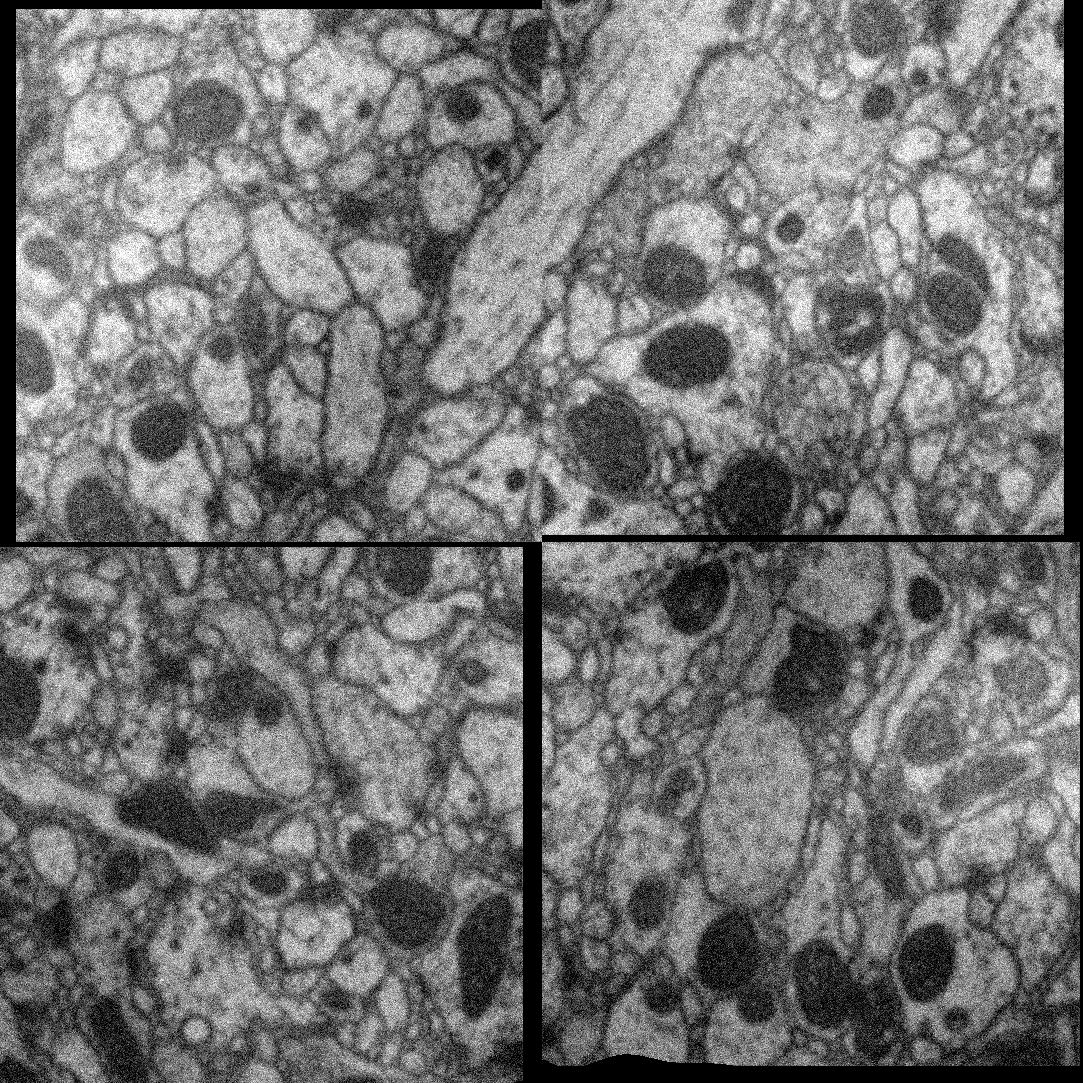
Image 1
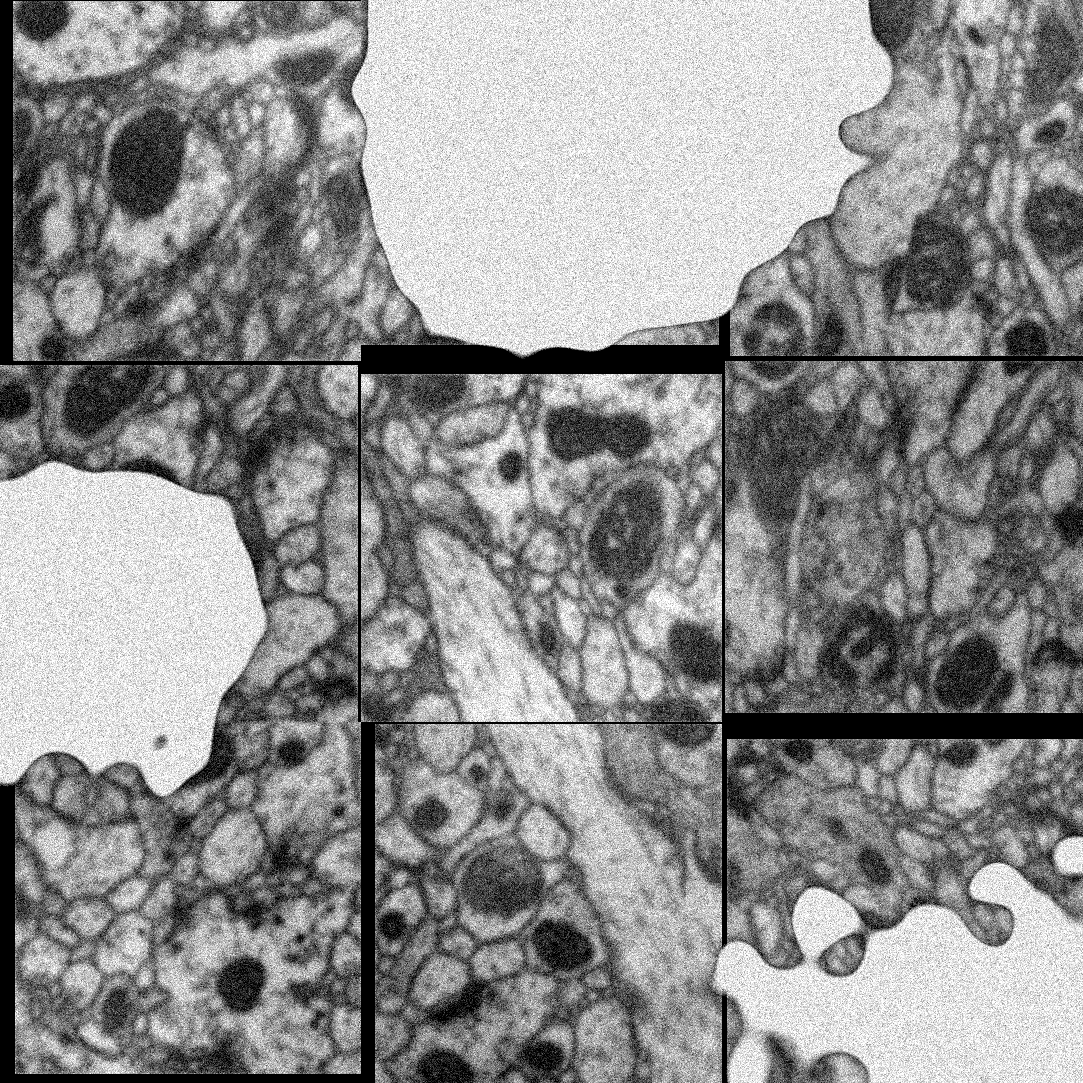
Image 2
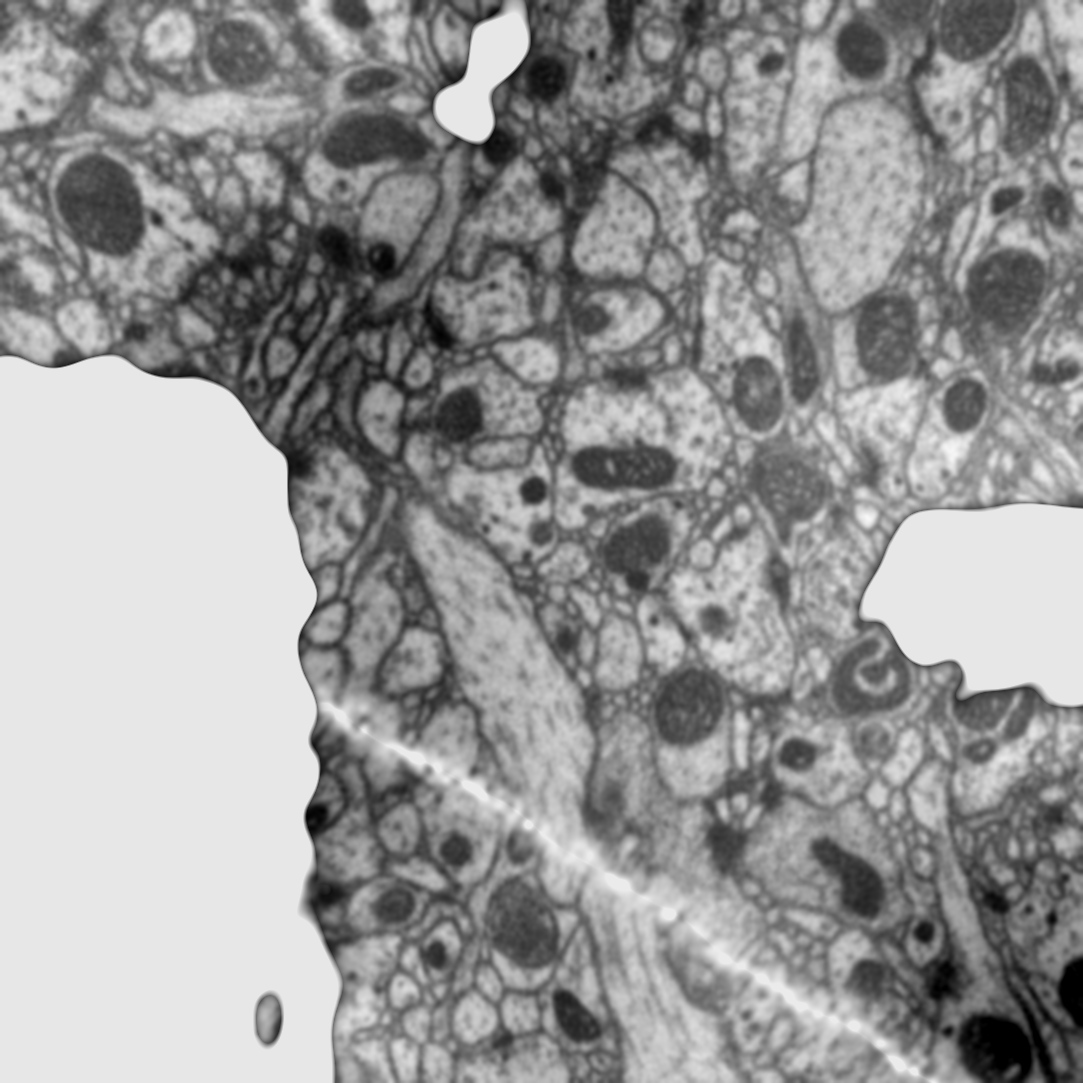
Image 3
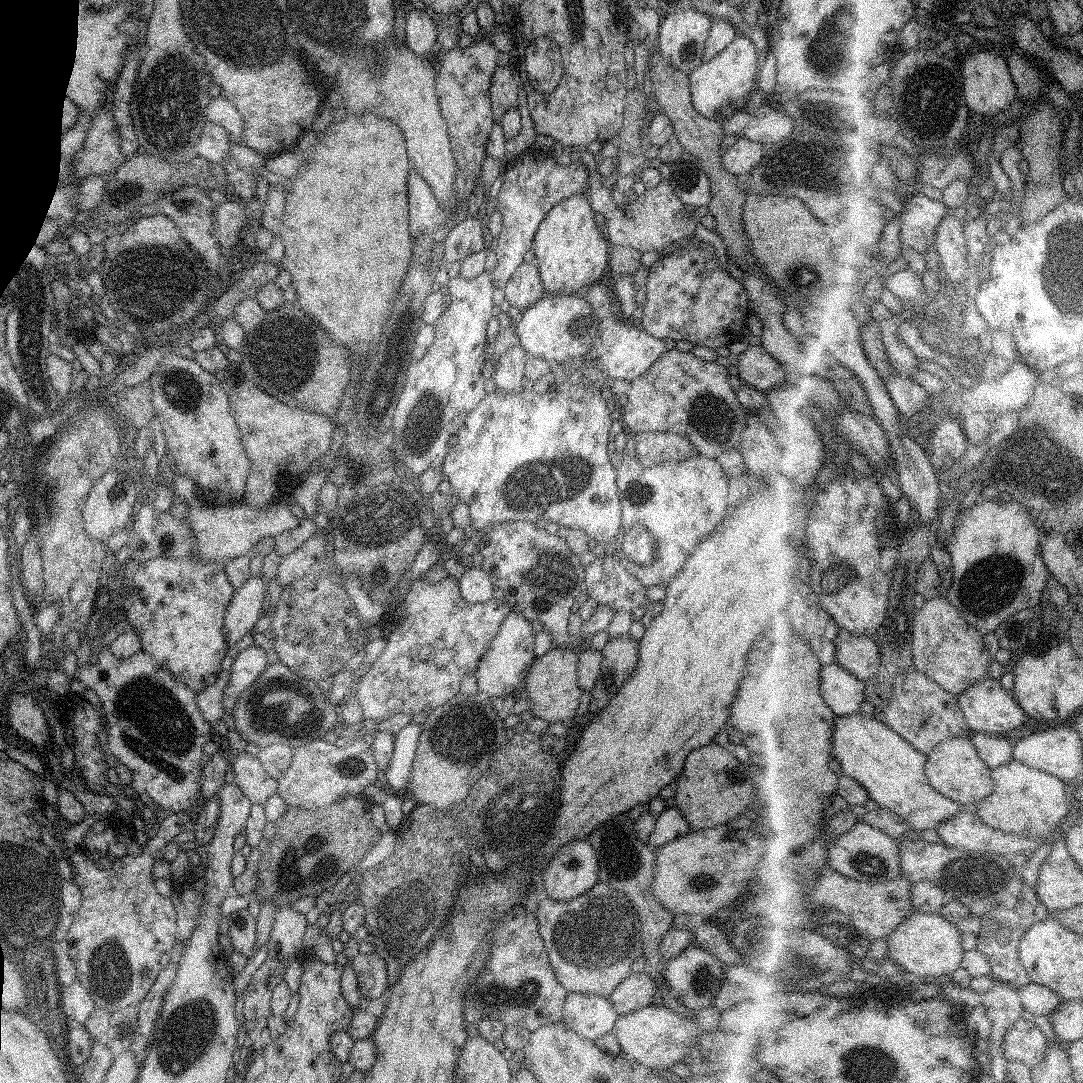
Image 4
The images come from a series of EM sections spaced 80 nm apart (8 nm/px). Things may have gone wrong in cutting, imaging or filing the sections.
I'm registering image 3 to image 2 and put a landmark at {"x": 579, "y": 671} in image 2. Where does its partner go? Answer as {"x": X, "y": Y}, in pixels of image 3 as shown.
{"x": 596, "y": 658}

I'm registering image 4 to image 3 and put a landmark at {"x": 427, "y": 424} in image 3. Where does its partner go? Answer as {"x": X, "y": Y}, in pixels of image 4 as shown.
{"x": 746, "y": 424}

